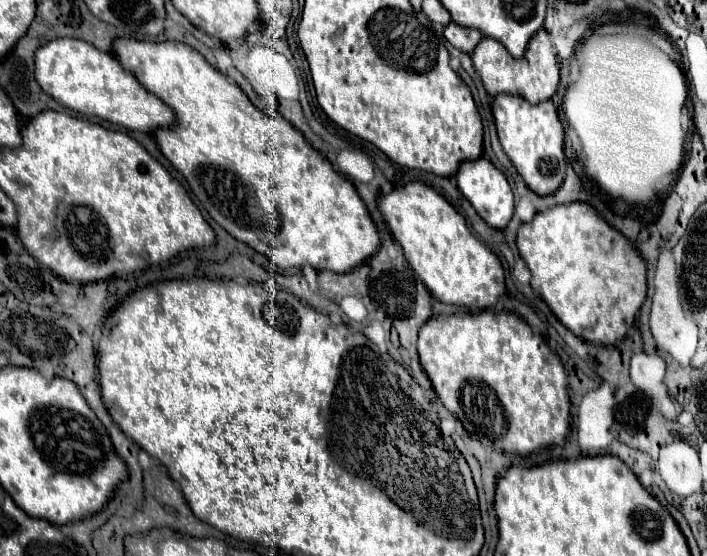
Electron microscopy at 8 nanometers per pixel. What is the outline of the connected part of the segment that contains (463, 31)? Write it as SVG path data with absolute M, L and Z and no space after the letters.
M450 22L450 24L446 26L444 36L446 36L446 40L448 40L454 48L458 48L458 50L462 50L462 52L468 52L468 54L470 54L470 52L476 48L476 44L482 40L482 32L480 32L480 30L464 28L464 26L458 26L458 24L454 24L454 22Z

